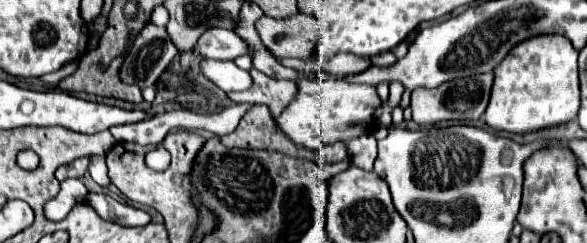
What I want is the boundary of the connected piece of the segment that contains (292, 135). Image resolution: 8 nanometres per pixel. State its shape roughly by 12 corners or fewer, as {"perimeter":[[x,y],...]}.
{"perimeter":[[298,80],[276,118],[296,144],[320,150],[374,124],[376,86]]}

